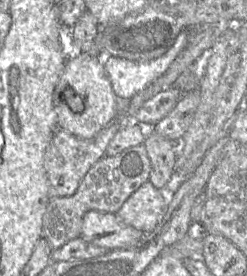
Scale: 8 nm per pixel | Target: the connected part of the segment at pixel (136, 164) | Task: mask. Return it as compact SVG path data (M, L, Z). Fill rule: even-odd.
M143 144L130 147L115 156L104 156L90 168L72 196L50 199L43 217L43 238L48 241L52 251L62 247L70 240L79 238L82 231L83 217L87 212L95 210L117 214L132 193L149 181L149 176L150 159Z

